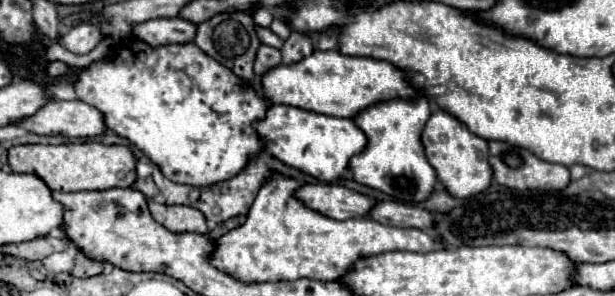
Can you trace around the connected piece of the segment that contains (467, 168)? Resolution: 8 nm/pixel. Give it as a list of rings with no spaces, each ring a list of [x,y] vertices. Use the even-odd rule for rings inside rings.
[[[435,111],[425,129],[423,129],[423,147],[425,147],[425,155],[431,163],[431,167],[437,173],[437,179],[443,183],[443,187],[459,199],[467,199],[467,197],[475,197],[479,193],[483,193],[489,183],[491,183],[491,167],[489,167],[489,147],[487,141],[473,135],[465,123],[457,121],[453,115],[445,113],[445,111]],[[479,147],[479,153],[477,153]]]

